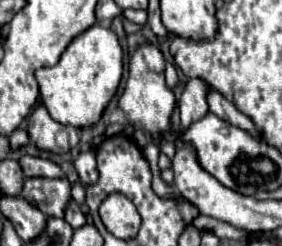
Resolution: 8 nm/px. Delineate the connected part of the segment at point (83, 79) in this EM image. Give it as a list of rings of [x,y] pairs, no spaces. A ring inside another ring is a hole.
[[[93,24],[79,36],[75,36],[59,62],[51,68],[39,68],[35,78],[39,82],[41,100],[47,106],[51,118],[77,128],[87,128],[99,122],[105,106],[115,96],[123,74],[123,50],[117,34],[109,28]]]

